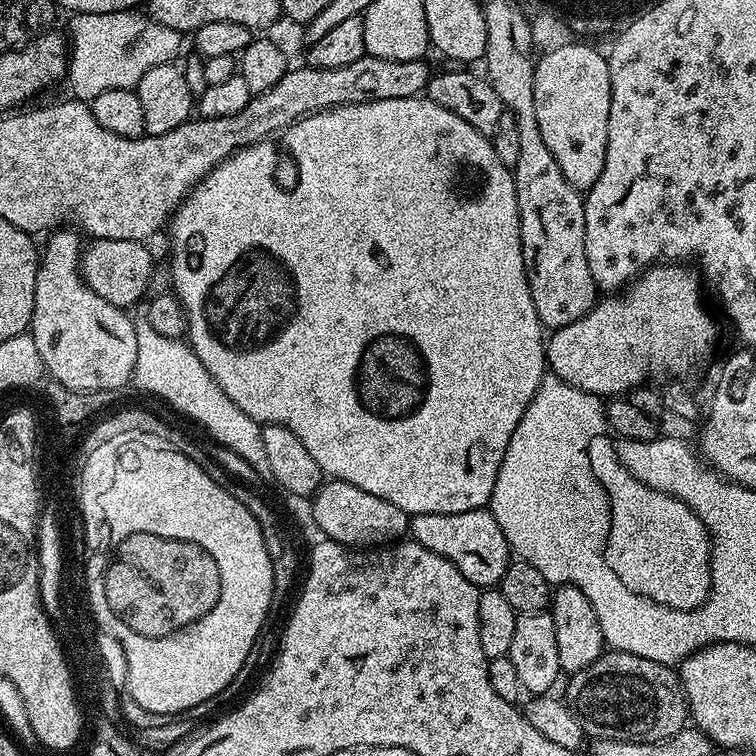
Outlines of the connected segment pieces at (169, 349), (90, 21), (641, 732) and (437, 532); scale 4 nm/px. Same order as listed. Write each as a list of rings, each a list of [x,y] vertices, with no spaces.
[[[146,322],[136,324],[138,338],[138,358],[134,362],[132,380],[144,392],[165,400],[176,412],[181,412],[188,420],[201,424],[218,443],[229,448],[236,456],[241,456],[266,482],[272,480],[270,462],[266,459],[266,446],[262,446],[262,426],[246,410],[238,410],[230,398],[210,378],[210,370],[202,366],[198,354],[183,339],[162,338]]]
[[[136,10],[114,12],[73,13],[66,27],[69,36],[69,64],[66,82],[70,84],[71,95],[78,100],[91,102],[99,94],[112,89],[135,89],[138,81],[156,66],[171,64],[180,57],[183,35],[150,19],[145,13]]]
[[[606,650],[597,660],[590,662],[590,666],[586,666],[586,670],[578,670],[577,672],[571,673],[571,675],[567,677],[567,680],[568,689],[562,692],[563,699],[566,701],[568,709],[576,715],[578,722],[583,726],[585,733],[587,733],[589,737],[602,740],[625,740],[626,742],[658,742],[659,740],[665,740],[674,734],[678,734],[689,723],[688,699],[684,697],[684,688],[680,684],[677,669],[666,664],[650,662],[650,658],[642,658],[638,654],[630,654],[629,652]]]
[[[484,508],[466,510],[462,514],[418,514],[411,517],[410,536],[416,543],[426,546],[426,550],[444,556],[454,566],[458,566],[458,570],[462,570],[462,578],[466,578],[481,590],[488,590],[499,585],[502,574],[506,574],[510,563],[510,549],[502,534],[502,526],[498,526],[491,511]]]

